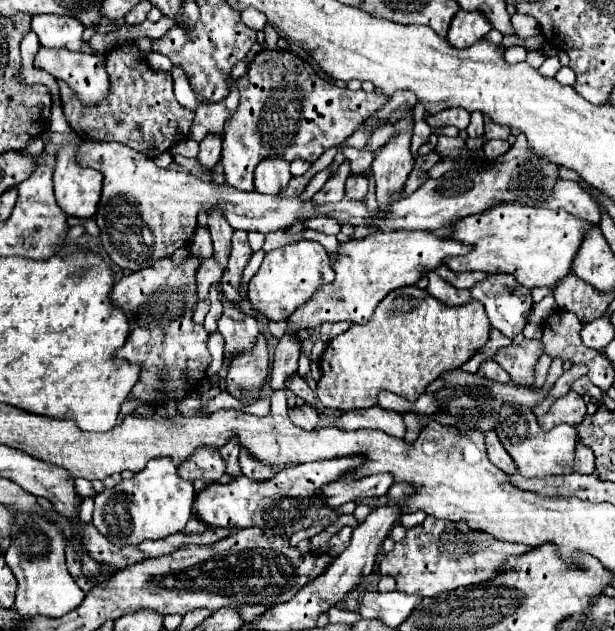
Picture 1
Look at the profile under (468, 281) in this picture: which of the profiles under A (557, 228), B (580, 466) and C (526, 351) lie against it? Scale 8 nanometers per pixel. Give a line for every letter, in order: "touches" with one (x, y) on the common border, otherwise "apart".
A: touches (466, 270)
B: apart
C: apart

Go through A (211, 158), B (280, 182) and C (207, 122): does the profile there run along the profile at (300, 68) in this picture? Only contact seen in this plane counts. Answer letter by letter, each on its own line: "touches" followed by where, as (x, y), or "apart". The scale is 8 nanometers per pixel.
A: touches (221, 147)
B: touches (266, 159)
C: touches (235, 110)

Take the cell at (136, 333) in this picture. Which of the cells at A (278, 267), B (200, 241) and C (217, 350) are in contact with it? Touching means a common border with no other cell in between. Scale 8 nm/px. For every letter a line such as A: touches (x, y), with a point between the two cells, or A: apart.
A: apart
B: touches (196, 258)
C: touches (209, 353)

